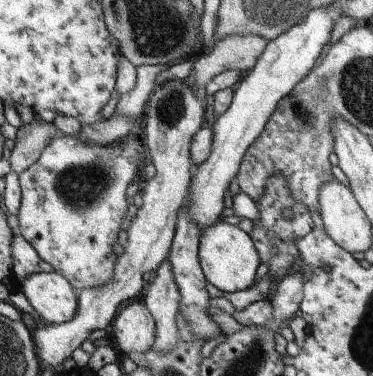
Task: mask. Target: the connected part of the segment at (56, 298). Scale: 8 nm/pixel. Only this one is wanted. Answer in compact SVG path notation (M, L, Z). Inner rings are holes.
M38 271L16 281L31 307L40 317L41 324L60 325L70 321L78 309L77 290L68 279L55 271Z

